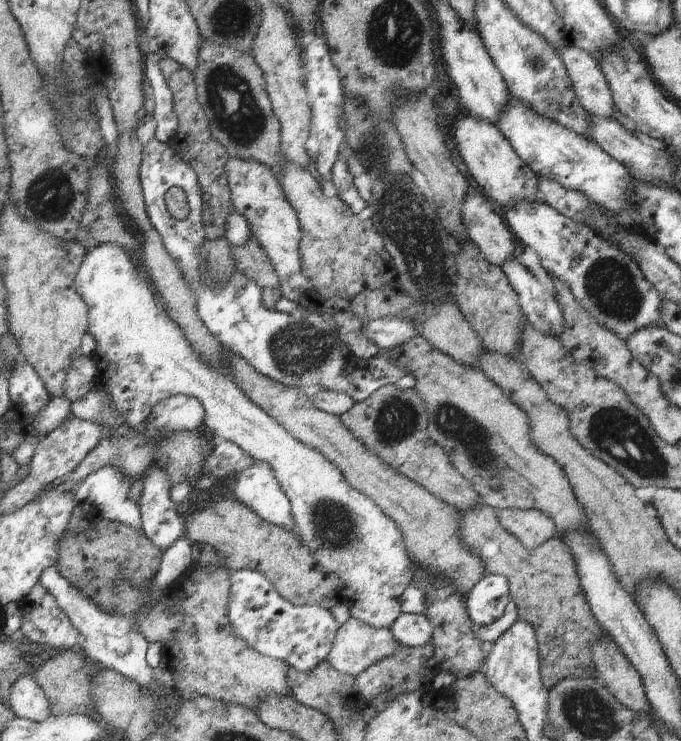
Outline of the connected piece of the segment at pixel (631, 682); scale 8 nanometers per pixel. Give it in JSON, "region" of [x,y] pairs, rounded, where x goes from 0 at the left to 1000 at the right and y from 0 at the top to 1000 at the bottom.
{"region":[[[897,860],[868,872],[871,900],[888,927],[910,950],[934,961],[957,961],[944,918]]]}

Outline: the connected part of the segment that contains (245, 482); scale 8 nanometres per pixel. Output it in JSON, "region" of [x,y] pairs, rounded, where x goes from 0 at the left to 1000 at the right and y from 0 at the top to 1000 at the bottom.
{"region":[[[367,621],[366,629],[342,640],[347,644],[347,653],[341,656],[347,675],[369,686],[382,699],[407,711],[420,711],[435,723],[435,709],[427,692],[427,677],[411,659],[399,633],[391,623]]]}

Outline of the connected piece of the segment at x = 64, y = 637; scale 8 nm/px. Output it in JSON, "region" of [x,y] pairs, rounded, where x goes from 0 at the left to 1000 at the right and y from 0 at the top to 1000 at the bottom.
{"region":[[[57,785],[44,802],[26,814],[31,821],[31,848],[26,858],[54,870],[70,870],[88,877],[110,877],[122,868],[122,858],[106,842],[103,833],[84,816],[84,810]]]}

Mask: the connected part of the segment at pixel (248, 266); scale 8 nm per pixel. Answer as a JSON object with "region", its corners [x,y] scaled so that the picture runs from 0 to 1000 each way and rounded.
{"region":[[[369,316],[361,331],[339,335],[339,347],[348,364],[369,375],[385,393],[383,406],[394,418],[404,418],[407,405],[414,402],[410,372],[391,339]]]}

